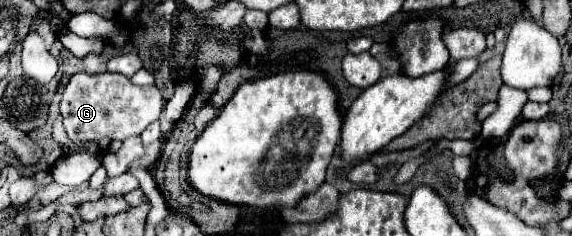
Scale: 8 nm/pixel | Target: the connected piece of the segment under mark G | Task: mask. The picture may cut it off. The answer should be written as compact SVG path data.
M74 74L62 94L60 110L68 138L74 142L98 142L98 140L126 140L140 136L152 122L160 118L164 108L162 92L156 86L134 86L130 78L122 74Z

